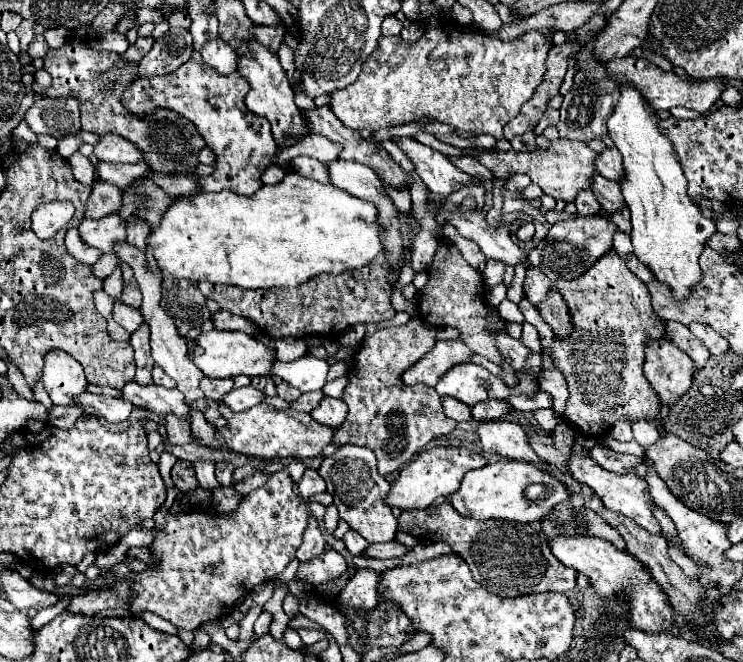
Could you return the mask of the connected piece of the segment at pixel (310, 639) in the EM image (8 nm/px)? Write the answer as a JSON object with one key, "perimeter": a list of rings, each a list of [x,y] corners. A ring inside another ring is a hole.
{"perimeter":[[[302,628],[302,629],[298,629],[297,632],[301,636],[303,643],[308,646],[326,638],[326,633],[324,631]]]}

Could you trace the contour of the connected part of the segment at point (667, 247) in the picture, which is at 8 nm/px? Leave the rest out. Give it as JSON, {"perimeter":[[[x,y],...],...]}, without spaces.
{"perimeter":[[[625,86],[621,88],[619,104],[615,106],[607,126],[611,140],[623,154],[625,180],[621,192],[631,210],[633,254],[661,284],[671,288],[675,300],[685,300],[695,284],[701,282],[699,256],[709,236],[717,232],[717,226],[715,220],[705,218],[699,206],[689,200],[687,180],[677,154],[671,142],[661,136],[657,122],[659,118],[655,116],[655,110],[649,108],[631,86]]]}

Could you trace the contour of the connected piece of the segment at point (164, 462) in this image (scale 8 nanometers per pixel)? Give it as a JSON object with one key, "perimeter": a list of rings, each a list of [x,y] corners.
{"perimeter":[[[163,452],[163,454],[160,454],[159,470],[161,470],[161,476],[166,487],[175,486],[171,480],[171,476],[169,476],[169,472],[171,472],[171,468],[173,468],[175,462],[177,462],[177,458],[175,458],[173,454],[169,454],[169,452]]]}

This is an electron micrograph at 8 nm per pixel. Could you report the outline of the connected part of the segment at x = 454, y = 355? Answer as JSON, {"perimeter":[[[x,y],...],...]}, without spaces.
{"perimeter":[[[441,340],[421,360],[417,360],[411,368],[407,368],[401,374],[401,380],[407,386],[423,384],[423,386],[435,388],[437,382],[441,380],[441,376],[449,368],[467,362],[471,358],[471,354],[473,352],[461,340]]]}

